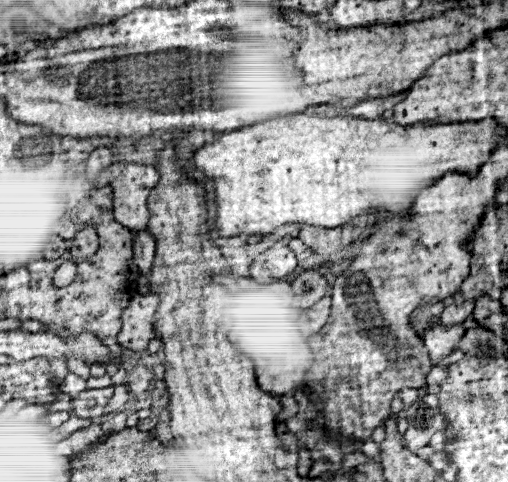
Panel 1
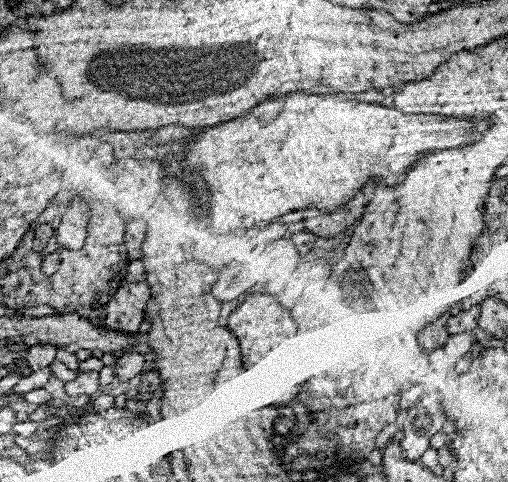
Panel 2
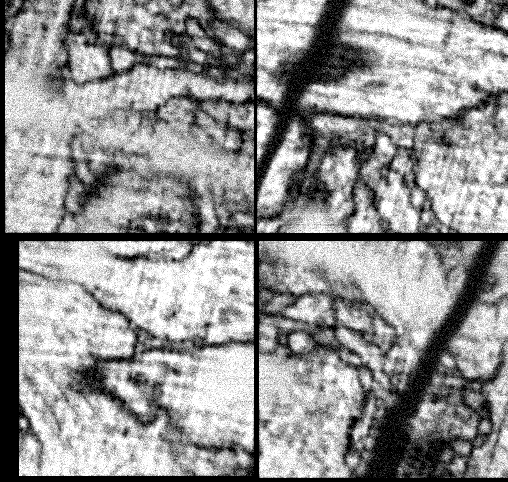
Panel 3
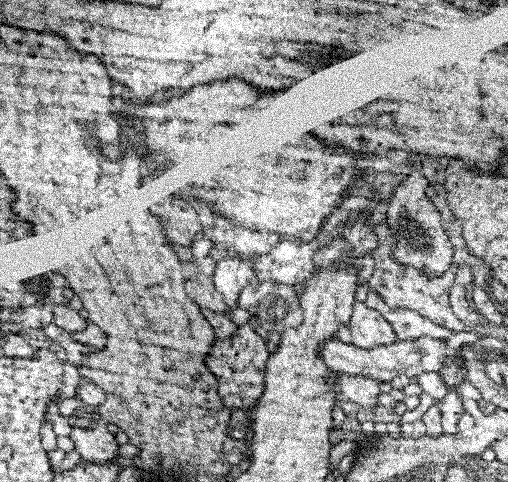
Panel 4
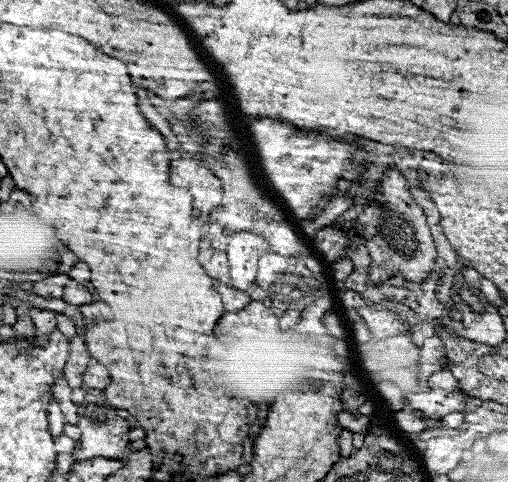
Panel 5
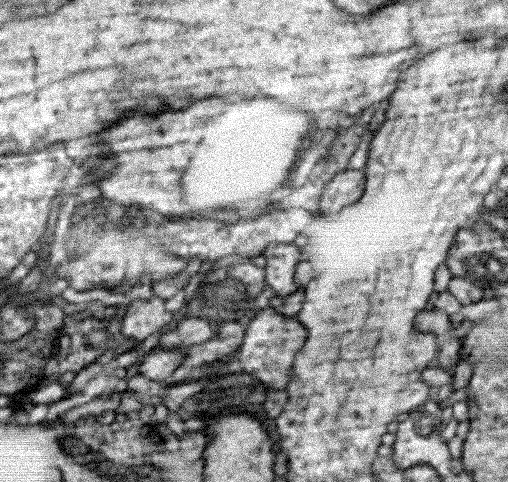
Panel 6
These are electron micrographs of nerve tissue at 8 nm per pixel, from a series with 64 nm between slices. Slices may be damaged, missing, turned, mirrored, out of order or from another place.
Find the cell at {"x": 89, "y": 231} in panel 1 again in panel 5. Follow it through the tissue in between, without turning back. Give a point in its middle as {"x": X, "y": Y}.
{"x": 397, "y": 233}

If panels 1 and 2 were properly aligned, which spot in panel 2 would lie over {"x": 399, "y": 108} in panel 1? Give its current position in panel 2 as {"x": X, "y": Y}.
{"x": 401, "y": 100}

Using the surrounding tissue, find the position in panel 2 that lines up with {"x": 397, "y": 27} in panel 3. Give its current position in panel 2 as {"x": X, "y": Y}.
{"x": 77, "y": 33}

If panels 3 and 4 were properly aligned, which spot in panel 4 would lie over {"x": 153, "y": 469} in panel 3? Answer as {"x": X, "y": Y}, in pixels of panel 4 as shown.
{"x": 131, "y": 242}

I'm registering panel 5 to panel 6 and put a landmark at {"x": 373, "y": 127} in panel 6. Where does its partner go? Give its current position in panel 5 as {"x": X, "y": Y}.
{"x": 154, "y": 116}

